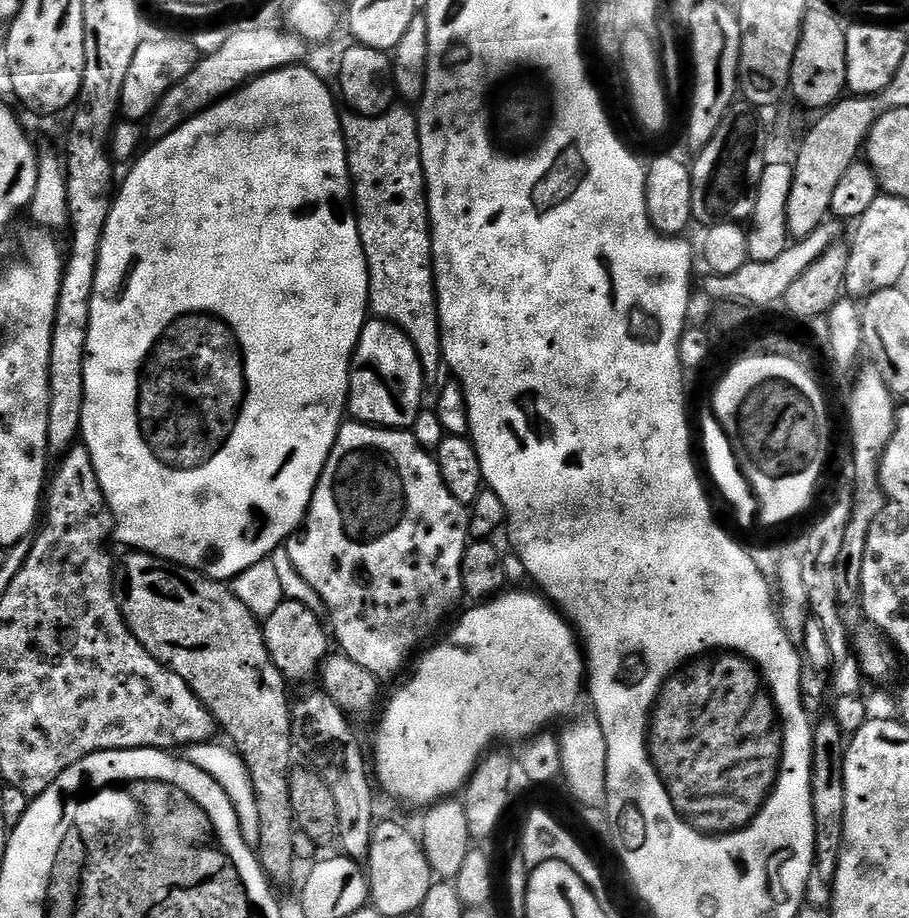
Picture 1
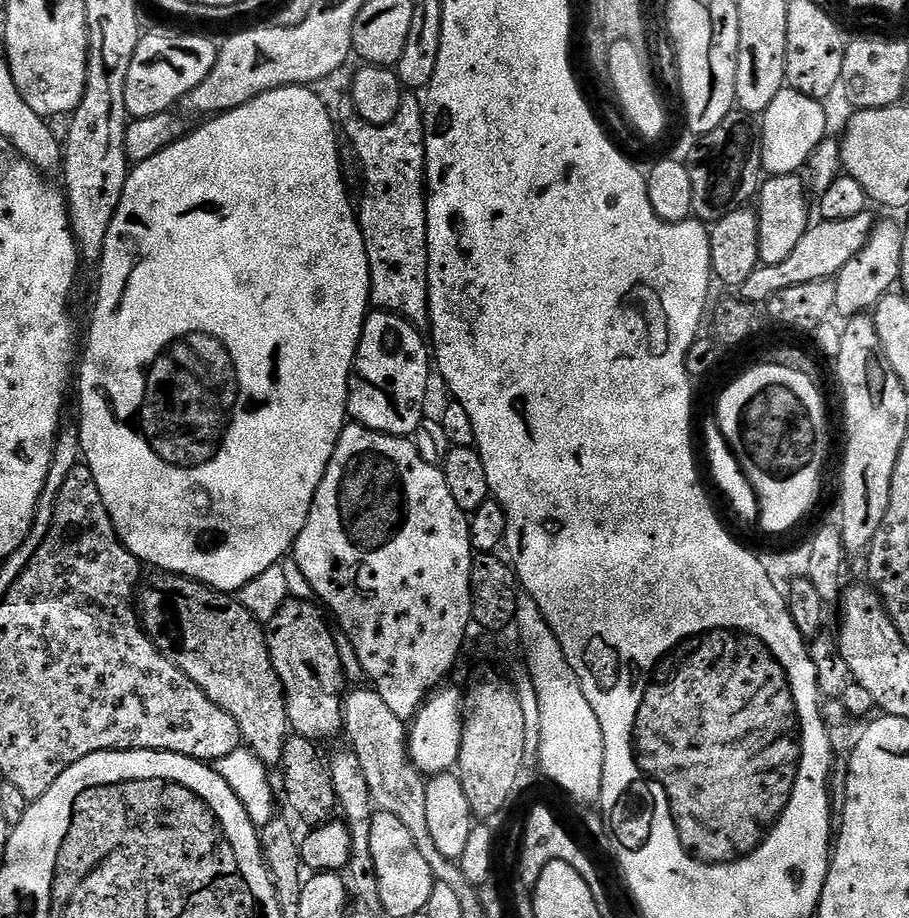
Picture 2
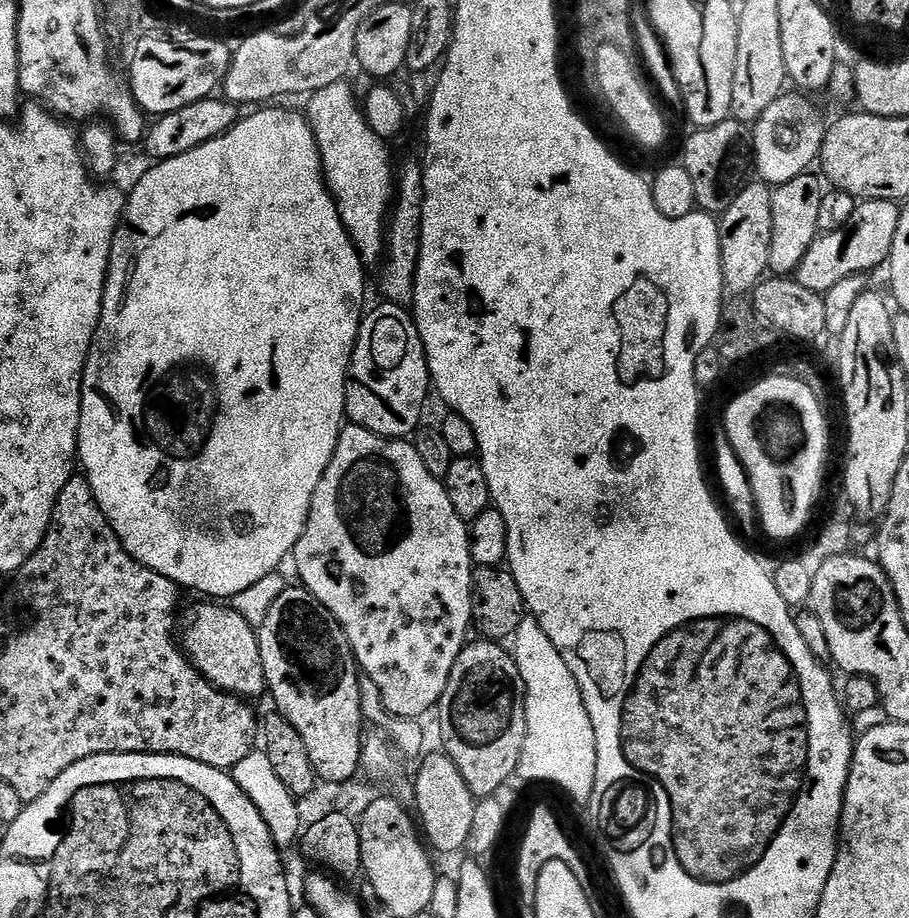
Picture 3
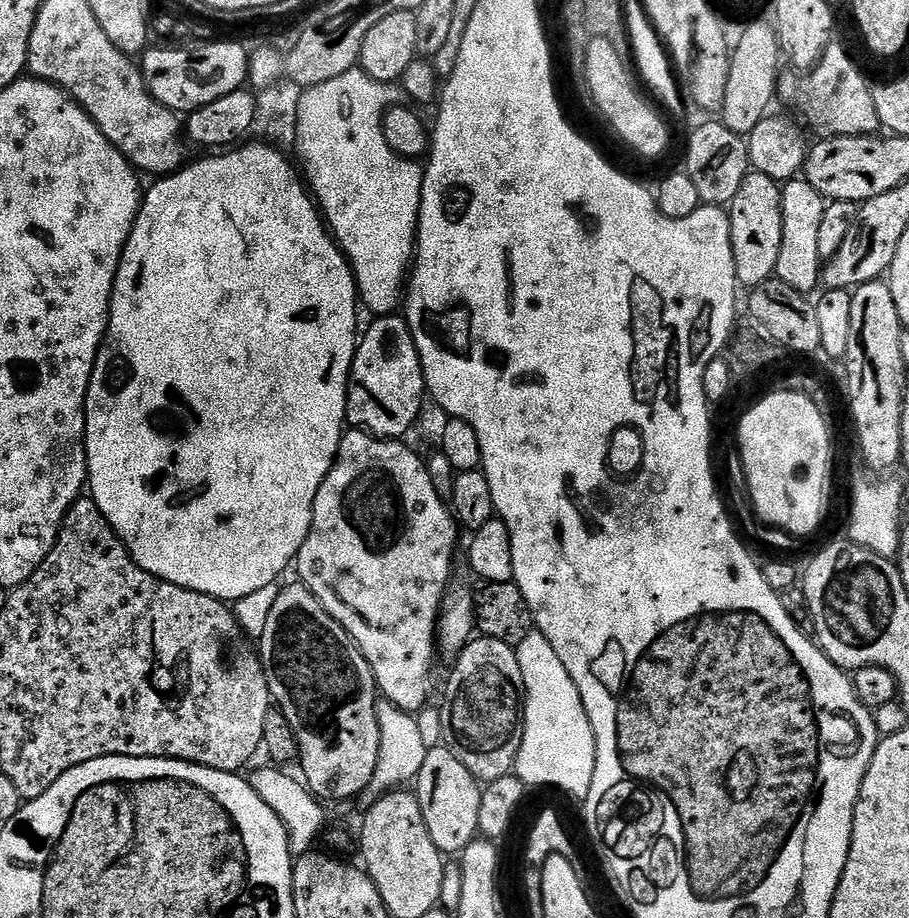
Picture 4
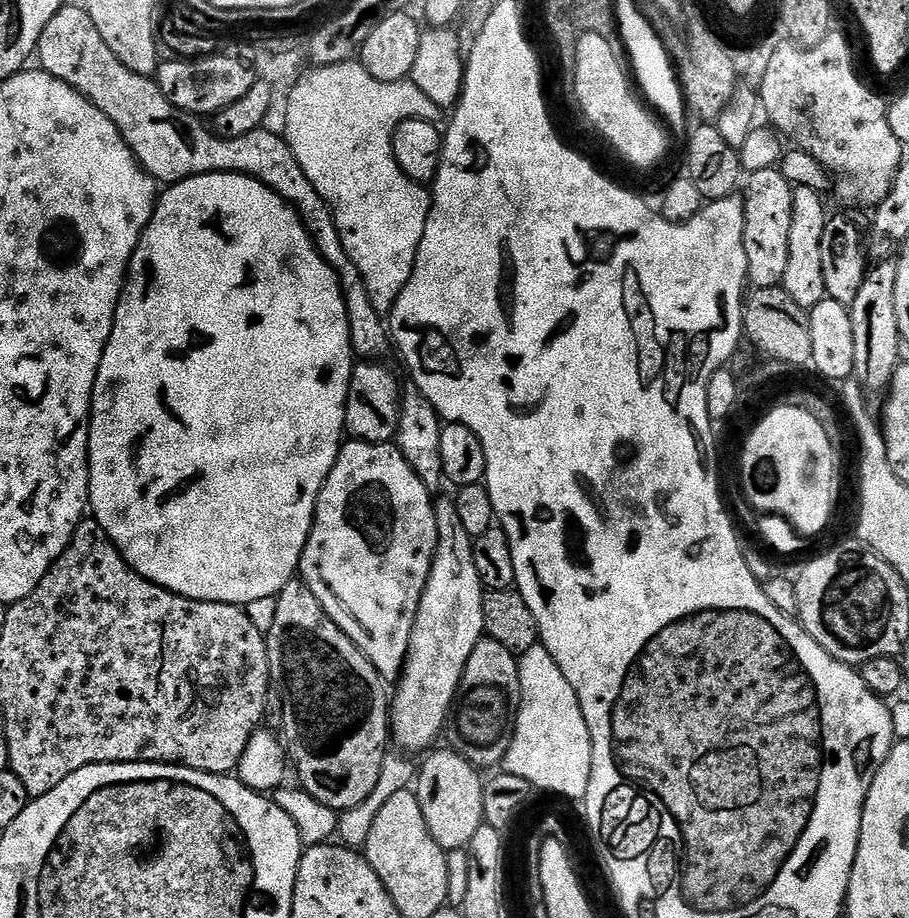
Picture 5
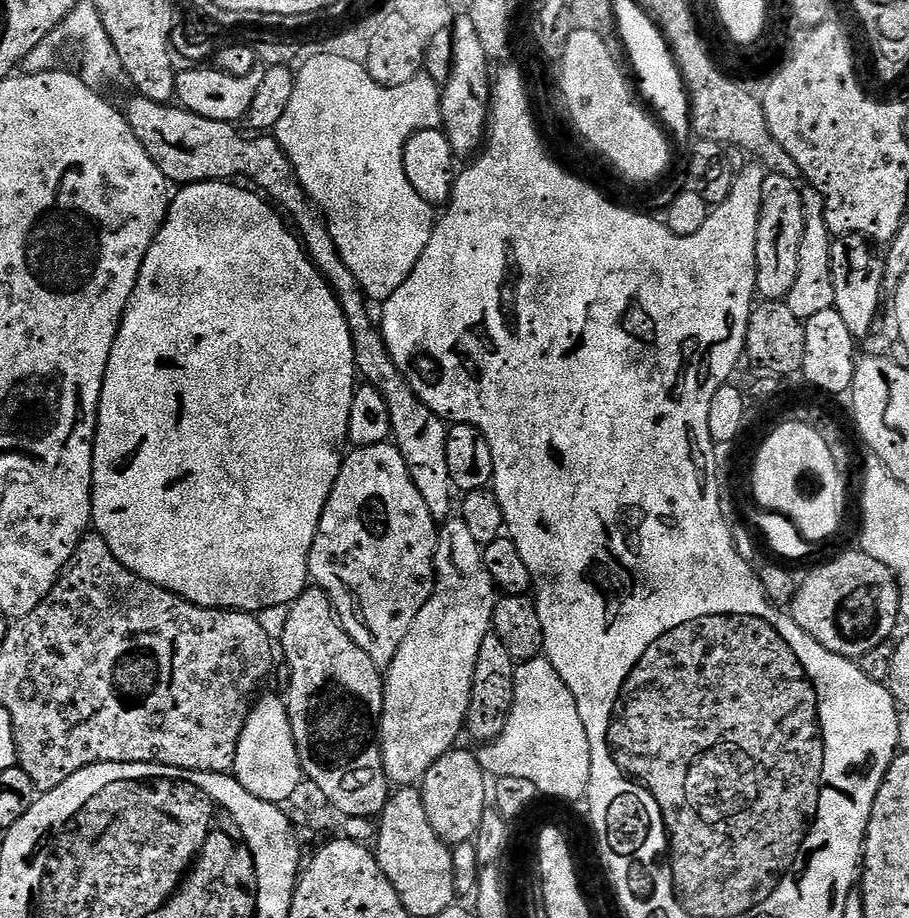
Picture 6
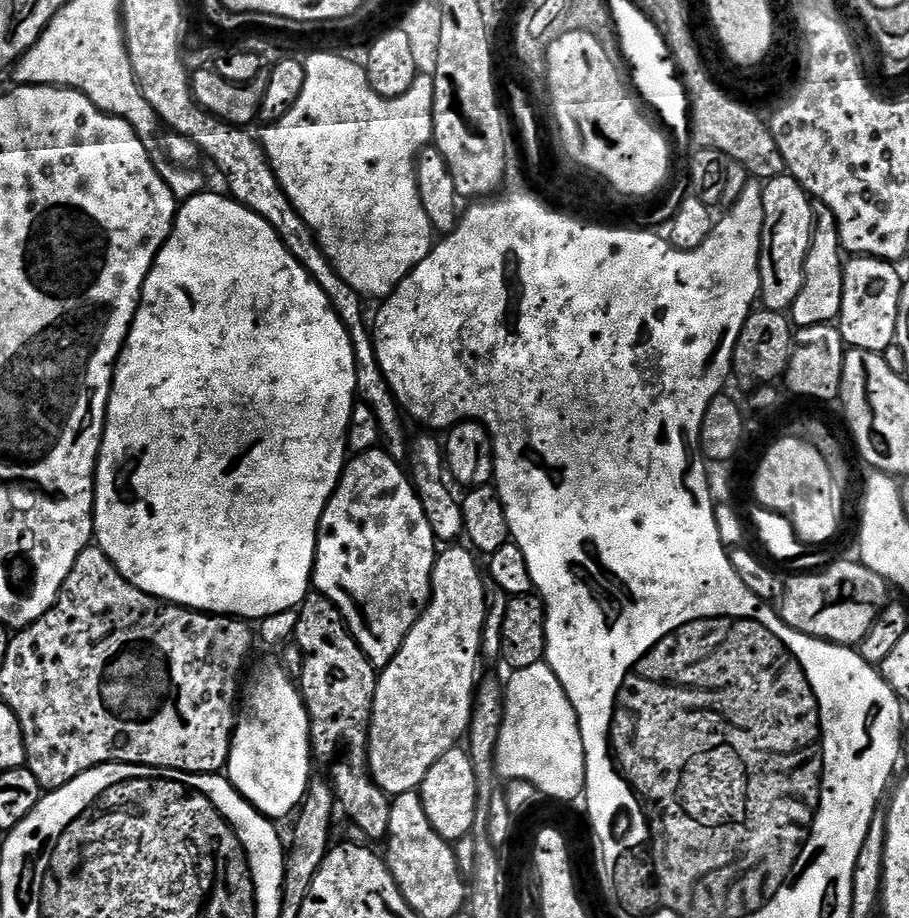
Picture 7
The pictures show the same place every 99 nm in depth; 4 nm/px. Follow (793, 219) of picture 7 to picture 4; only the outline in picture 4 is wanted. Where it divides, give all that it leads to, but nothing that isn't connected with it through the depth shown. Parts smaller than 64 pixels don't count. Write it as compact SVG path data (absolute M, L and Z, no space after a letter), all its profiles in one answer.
M755 170L749 171L748 177L738 186L738 194L734 194L732 203L727 209L730 218L730 238L734 250L734 266L736 279L745 289L751 290L773 279L778 266L778 254L782 251L782 194L781 185L774 178Z

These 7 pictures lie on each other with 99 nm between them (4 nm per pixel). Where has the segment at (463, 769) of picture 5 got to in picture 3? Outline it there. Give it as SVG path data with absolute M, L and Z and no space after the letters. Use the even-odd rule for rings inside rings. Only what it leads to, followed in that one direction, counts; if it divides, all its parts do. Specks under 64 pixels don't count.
M437 750L433 756L425 755L420 769L414 775L414 807L419 827L433 849L440 852L456 852L465 847L470 838L470 826L474 823L474 810L478 803L472 795L466 778L458 774L458 766L443 751ZM420 815L420 816L419 816ZM428 835L428 836L427 836ZM432 844L433 845L432 845Z

